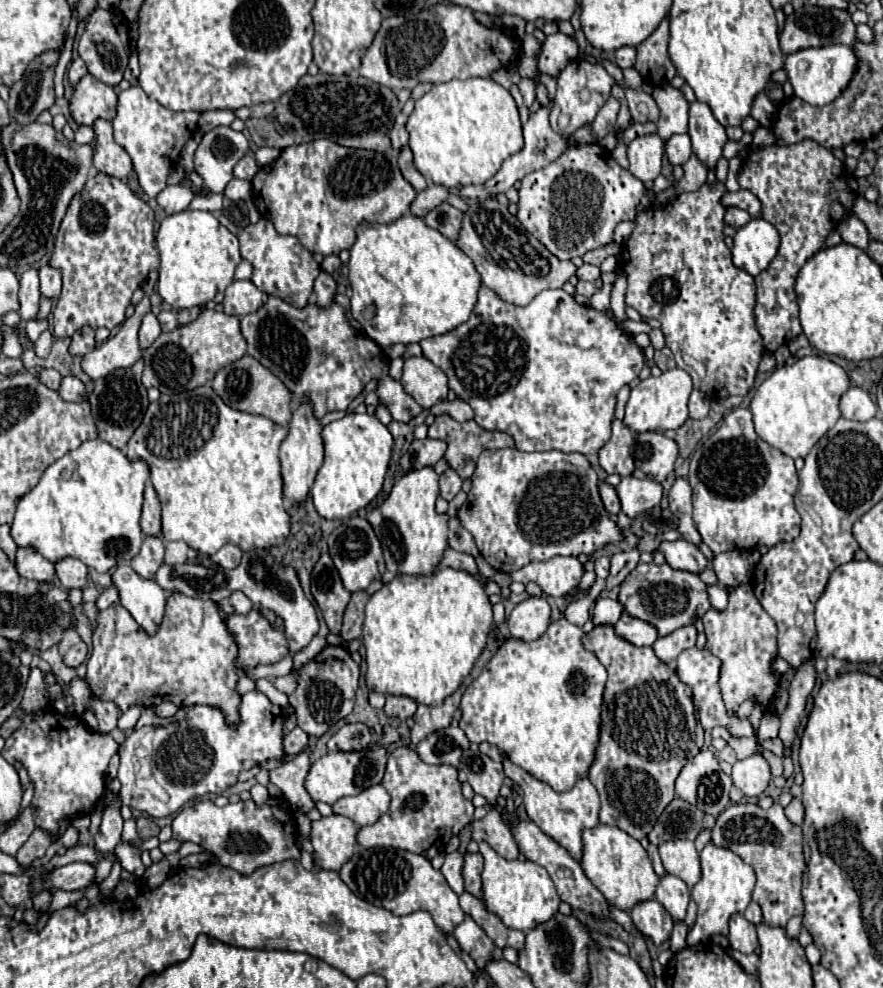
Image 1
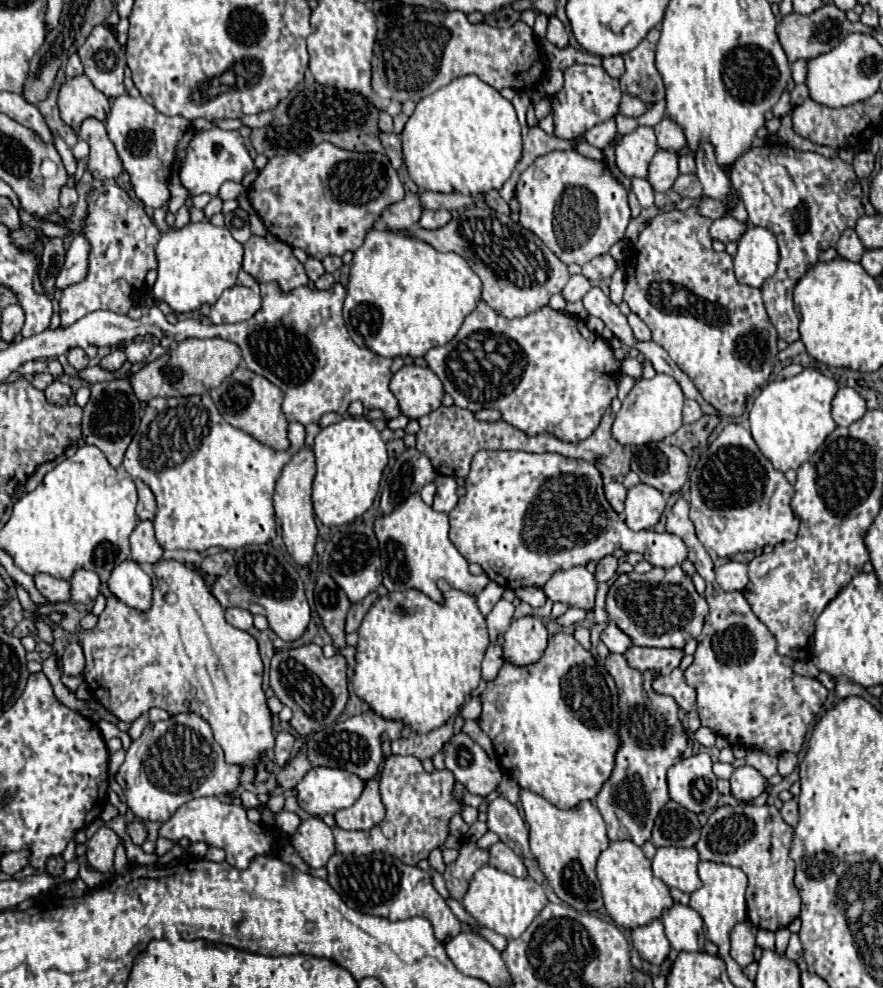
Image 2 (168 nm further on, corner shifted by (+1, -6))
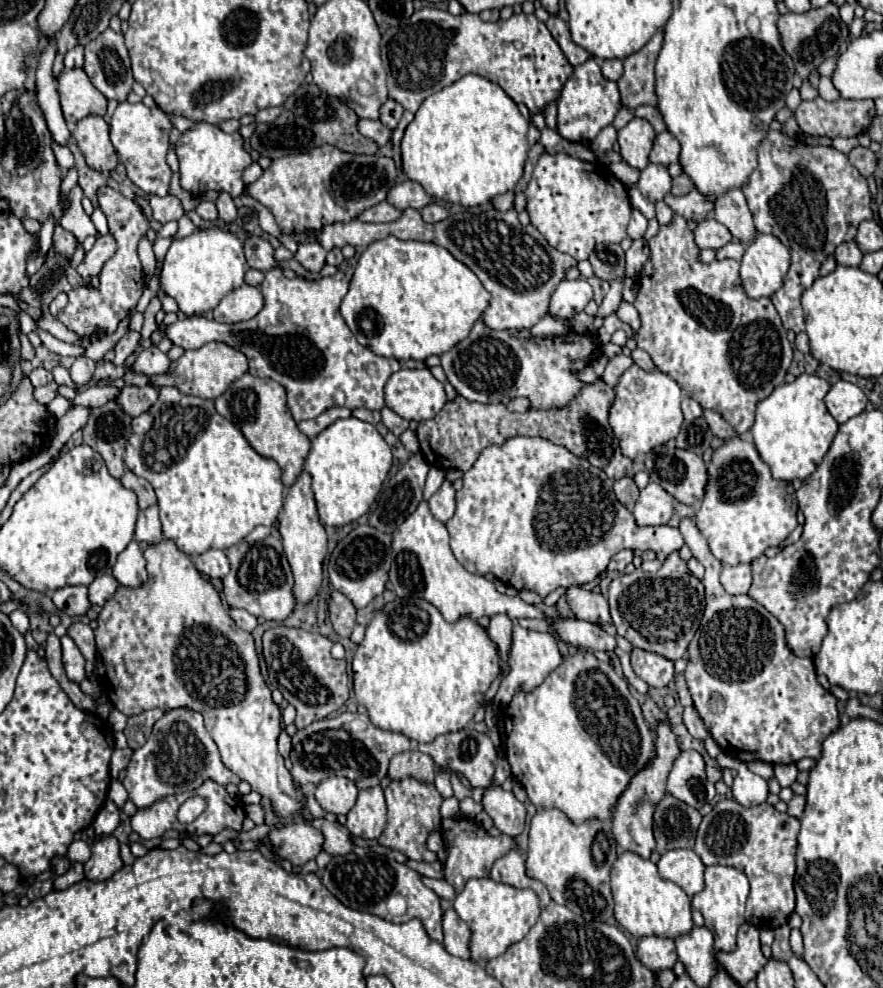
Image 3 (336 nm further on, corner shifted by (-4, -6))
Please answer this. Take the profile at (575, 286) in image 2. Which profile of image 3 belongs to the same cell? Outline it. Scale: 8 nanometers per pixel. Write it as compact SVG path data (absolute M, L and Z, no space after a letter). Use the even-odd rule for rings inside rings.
M585 278L565 280L563 284L559 284L559 288L551 298L549 314L553 314L555 318L569 320L577 312L581 312L591 298L593 298L593 288Z

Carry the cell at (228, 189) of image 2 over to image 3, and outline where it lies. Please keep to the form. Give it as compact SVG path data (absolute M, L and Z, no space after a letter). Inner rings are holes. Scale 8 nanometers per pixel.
M219 192L219 198L217 198L217 210L219 210L219 218L223 218L225 222L233 222L235 216L237 216L237 208L233 204L233 198L229 192Z

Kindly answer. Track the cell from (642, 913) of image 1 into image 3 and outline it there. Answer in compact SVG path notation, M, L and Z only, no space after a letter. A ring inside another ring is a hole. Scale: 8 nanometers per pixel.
M645 936L637 946L637 958L653 972L673 968L673 964L677 962L675 942L671 938Z

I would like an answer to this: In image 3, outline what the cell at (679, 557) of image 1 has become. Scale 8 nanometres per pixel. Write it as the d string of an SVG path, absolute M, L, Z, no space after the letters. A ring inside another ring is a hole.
M515 436L515 438L507 440L503 446L495 446L495 444L487 446L481 452L479 460L471 466L471 470L467 470L463 474L463 488L457 492L457 510L455 510L455 516L447 522L447 530L451 534L451 550L453 550L455 558L469 572L479 574L479 576L493 574L503 584L513 586L517 590L523 590L523 588L533 590L541 598L545 598L549 592L553 592L559 586L593 582L607 568L611 556L615 556L619 550L625 550L625 548L631 548L631 550L653 550L657 554L657 560L665 562L669 558L669 554L681 550L681 546L685 544L683 536L681 536L681 532L677 528L671 528L671 526L645 526L645 528L639 528L633 522L633 514L615 498L615 494L613 494L613 480L607 478L607 474L603 470L591 466L585 458L579 458L579 456L571 454L567 448L551 444L549 440L543 440L543 438L523 438L523 436Z

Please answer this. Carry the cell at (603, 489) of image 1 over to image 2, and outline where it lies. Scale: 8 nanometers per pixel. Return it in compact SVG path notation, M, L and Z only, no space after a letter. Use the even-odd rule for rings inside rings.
M610 482L604 486L606 490L606 498L612 504L612 508L622 514L624 512L624 500L626 500L626 488L620 482Z

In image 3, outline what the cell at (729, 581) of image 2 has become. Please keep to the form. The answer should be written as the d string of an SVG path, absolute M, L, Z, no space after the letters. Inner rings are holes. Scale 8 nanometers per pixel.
M751 564L723 566L721 584L729 594L745 594L751 588Z

